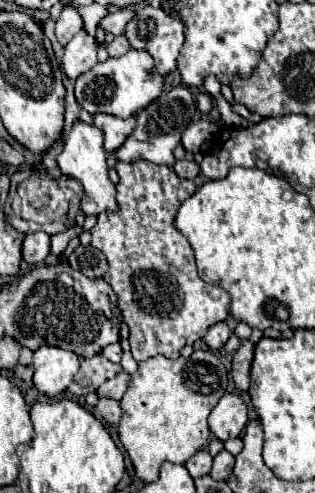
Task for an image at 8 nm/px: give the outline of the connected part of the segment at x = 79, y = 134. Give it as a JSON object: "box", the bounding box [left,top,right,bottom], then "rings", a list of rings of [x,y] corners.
{"box":[57,119,117,215],"rings":[[[81,119],[73,123],[71,131],[67,133],[63,141],[63,151],[57,155],[57,163],[63,175],[77,179],[83,185],[83,199],[81,199],[81,211],[85,215],[99,215],[101,211],[117,211],[115,203],[115,185],[111,183],[107,175],[107,163],[105,163],[105,149],[103,149],[103,133],[95,125],[87,125]]]}

